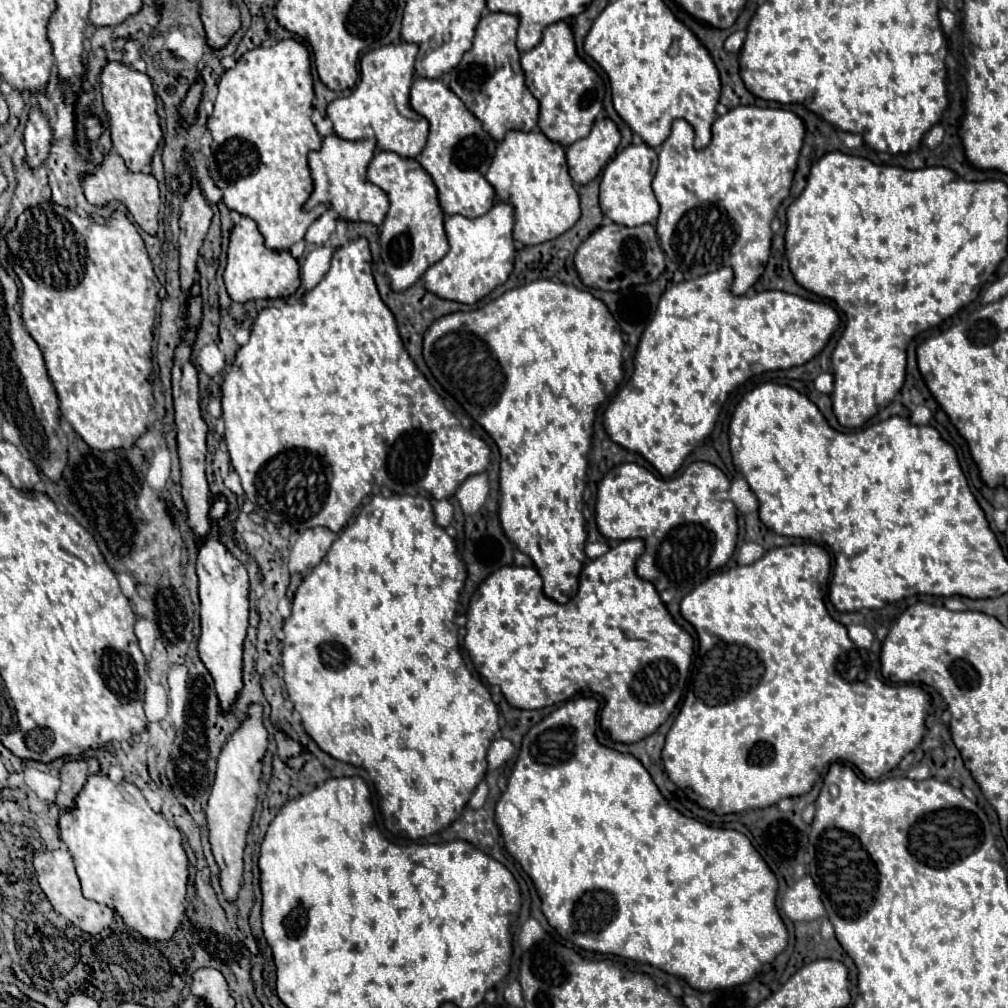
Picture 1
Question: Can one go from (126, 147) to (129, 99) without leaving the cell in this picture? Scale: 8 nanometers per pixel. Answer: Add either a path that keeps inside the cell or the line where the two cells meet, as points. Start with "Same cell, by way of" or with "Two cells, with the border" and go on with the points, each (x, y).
Same cell, by way of (121, 146), (122, 110)

